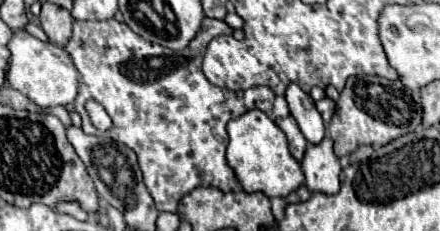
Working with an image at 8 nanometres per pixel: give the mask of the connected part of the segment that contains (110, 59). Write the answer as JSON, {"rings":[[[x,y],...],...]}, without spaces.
{"rings":[[[115,18],[111,20],[101,20],[101,22],[73,22],[73,36],[69,44],[65,46],[67,54],[71,56],[73,64],[79,70],[79,94],[75,98],[75,110],[83,120],[83,132],[103,136],[101,130],[93,128],[83,104],[89,98],[95,98],[101,102],[107,110],[107,114],[113,120],[111,130],[105,134],[113,138],[115,142],[123,142],[129,148],[135,150],[139,168],[143,172],[143,180],[147,190],[151,192],[155,206],[159,212],[177,212],[179,200],[187,196],[191,190],[197,186],[213,186],[219,188],[221,192],[239,192],[241,184],[235,180],[233,170],[225,162],[225,148],[227,148],[227,122],[241,116],[247,110],[259,108],[265,114],[271,114],[273,108],[273,98],[275,94],[267,86],[257,86],[247,90],[231,92],[213,86],[201,70],[203,54],[207,44],[221,34],[233,34],[233,30],[223,22],[215,18],[205,18],[199,34],[191,40],[191,44],[179,52],[173,52],[165,46],[145,42],[141,36],[137,36],[125,22],[117,22]]]}

